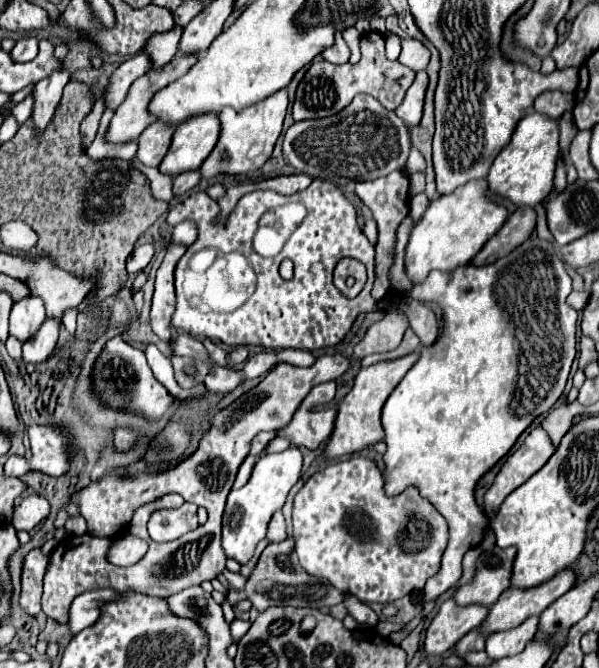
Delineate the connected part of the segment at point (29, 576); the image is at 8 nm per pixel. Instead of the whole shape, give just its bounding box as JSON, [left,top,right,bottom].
[19,549,47,615]

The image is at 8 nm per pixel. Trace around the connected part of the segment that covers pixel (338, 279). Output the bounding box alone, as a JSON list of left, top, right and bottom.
[333,257,354,298]

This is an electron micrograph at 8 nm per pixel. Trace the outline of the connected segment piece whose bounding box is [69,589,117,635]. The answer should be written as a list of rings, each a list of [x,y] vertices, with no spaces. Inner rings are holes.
[[[113,589],[89,591],[89,593],[77,595],[71,603],[71,609],[69,609],[69,629],[71,629],[71,633],[77,635],[79,631],[93,625],[99,617],[99,603],[115,599],[115,597],[117,597],[117,593]]]

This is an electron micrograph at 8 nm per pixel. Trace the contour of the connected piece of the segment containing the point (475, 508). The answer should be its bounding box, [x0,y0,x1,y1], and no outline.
[381,237,577,601]

